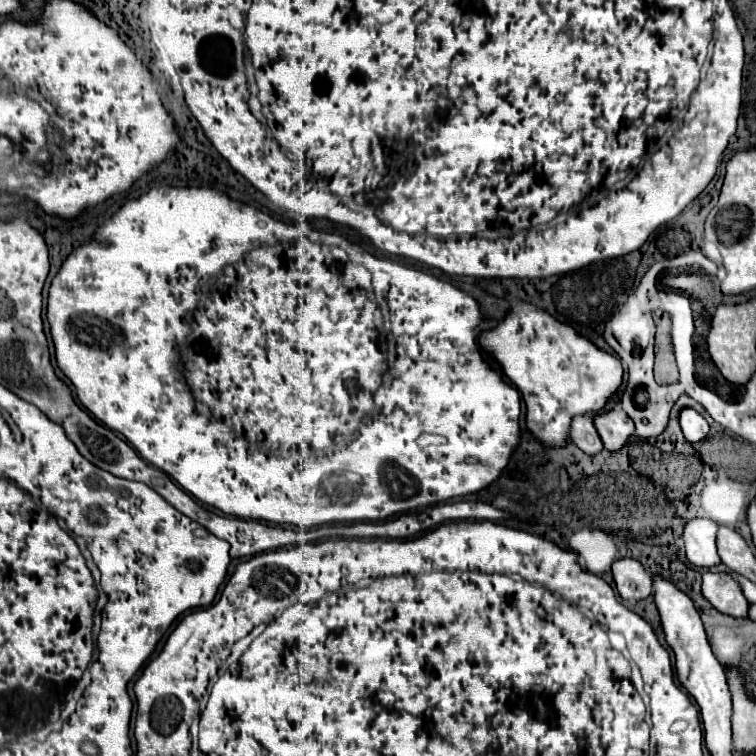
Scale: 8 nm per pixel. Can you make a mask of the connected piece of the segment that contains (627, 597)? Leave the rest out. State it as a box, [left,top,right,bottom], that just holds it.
[612,559,652,601]

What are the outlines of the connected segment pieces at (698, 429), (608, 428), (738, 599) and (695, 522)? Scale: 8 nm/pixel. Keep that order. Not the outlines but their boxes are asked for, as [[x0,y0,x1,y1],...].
[[680,409,708,443],[592,407,634,451],[702,573,748,617],[682,519,722,565]]

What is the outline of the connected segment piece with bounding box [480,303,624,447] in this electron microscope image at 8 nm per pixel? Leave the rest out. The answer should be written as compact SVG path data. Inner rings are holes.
M520 303L496 329L484 331L480 343L524 395L530 433L550 447L562 445L568 439L574 415L598 413L622 383L624 371L618 357L600 351L572 327L558 323L530 303Z

